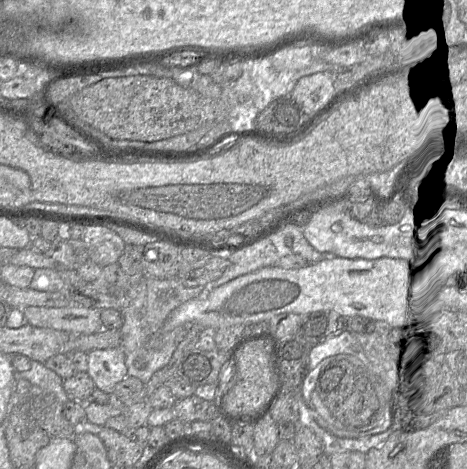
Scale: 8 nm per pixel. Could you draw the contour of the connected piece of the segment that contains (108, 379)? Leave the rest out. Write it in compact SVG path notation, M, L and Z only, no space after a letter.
M119 347L92 350L88 354L88 374L95 387L113 394L117 383L128 376L126 357Z

